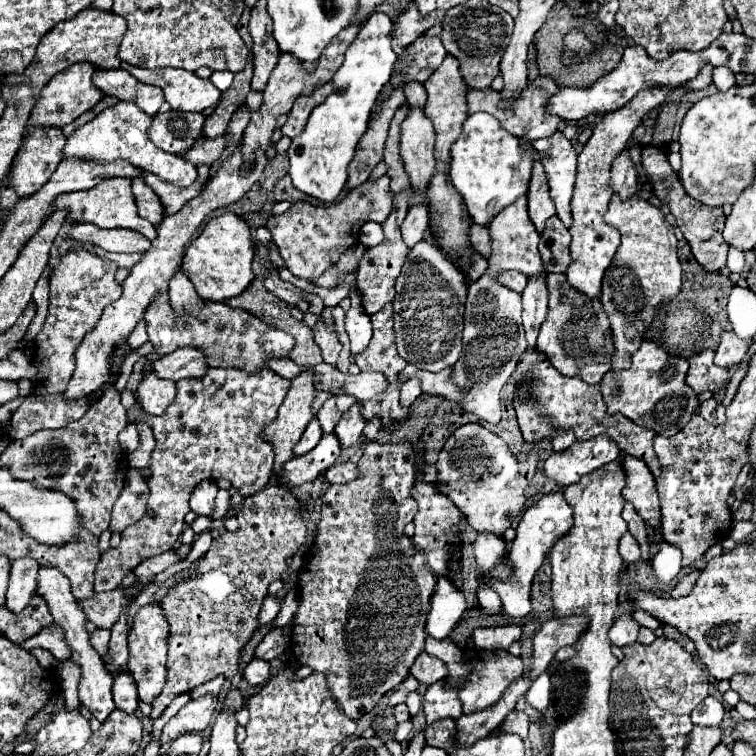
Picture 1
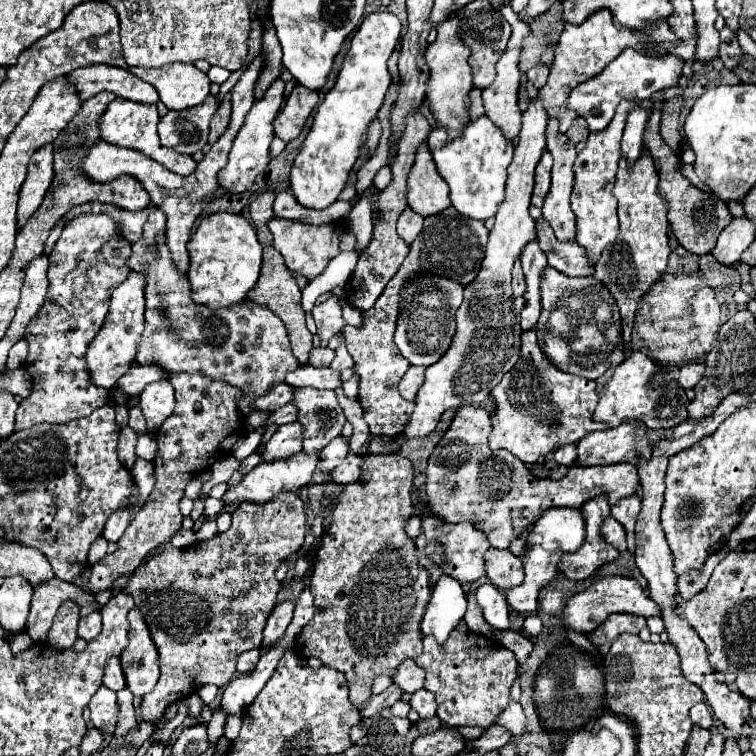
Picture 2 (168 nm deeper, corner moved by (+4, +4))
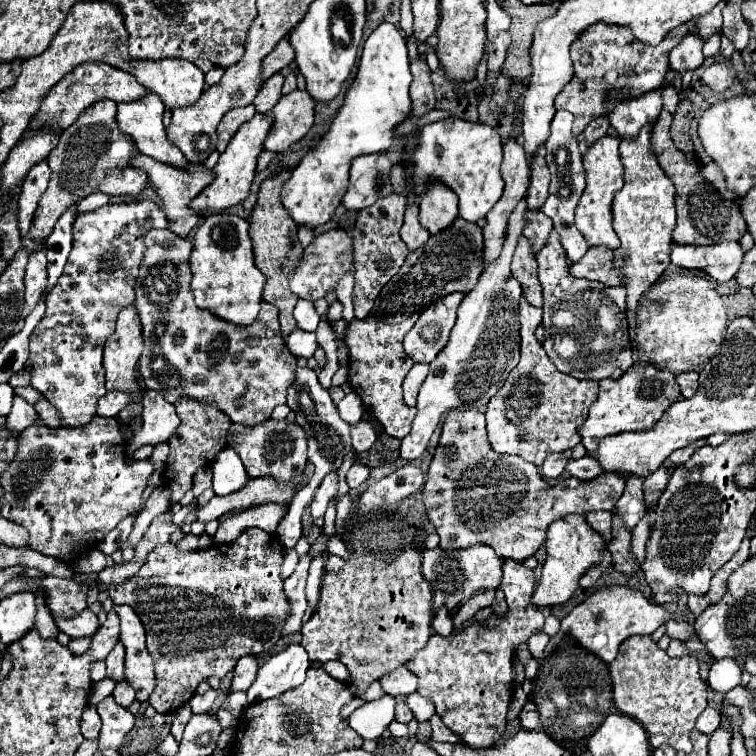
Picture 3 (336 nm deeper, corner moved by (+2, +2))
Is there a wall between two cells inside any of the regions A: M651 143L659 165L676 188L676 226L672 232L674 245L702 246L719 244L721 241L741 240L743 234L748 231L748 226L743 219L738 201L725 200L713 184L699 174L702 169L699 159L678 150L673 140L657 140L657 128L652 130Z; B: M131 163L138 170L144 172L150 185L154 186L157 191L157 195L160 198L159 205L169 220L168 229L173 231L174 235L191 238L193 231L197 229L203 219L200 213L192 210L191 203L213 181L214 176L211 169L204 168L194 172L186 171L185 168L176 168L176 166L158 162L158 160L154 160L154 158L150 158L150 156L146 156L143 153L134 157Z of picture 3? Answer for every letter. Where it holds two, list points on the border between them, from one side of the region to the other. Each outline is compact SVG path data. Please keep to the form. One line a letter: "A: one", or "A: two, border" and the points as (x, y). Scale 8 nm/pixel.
A: one
B: one

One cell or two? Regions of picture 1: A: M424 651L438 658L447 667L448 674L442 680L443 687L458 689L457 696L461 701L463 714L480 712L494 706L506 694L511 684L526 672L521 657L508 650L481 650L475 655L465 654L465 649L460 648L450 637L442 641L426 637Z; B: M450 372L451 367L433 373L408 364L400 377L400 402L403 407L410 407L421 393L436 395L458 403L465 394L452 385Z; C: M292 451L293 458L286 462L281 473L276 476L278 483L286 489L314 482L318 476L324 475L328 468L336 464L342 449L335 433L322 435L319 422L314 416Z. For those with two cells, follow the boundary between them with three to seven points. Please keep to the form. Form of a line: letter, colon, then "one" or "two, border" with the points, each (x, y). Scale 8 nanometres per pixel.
A: one
B: two, border (400, 385), (409, 377), (415, 375), (420, 382), (420, 388), (423, 392)
C: two, border (322, 435), (319, 441), (305, 454), (293, 455)

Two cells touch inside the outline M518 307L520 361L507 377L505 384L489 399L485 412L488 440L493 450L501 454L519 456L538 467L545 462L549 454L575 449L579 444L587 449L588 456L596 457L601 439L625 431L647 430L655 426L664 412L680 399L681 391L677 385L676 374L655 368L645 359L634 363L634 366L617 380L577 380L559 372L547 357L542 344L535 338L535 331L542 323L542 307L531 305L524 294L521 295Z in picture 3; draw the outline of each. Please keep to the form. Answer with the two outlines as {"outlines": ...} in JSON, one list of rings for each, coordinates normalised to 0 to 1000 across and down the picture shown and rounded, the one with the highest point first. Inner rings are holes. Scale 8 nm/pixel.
{"outlines":[[[[689,390],[687,397],[688,478],[673,495],[665,511],[644,533],[642,545],[646,582],[652,595],[663,601],[683,602],[714,618],[731,598],[761,594],[769,585],[765,567],[790,529],[791,505],[763,503],[739,492],[712,448],[708,438],[717,427],[717,406],[701,402]]],[[[853,475],[839,480],[821,500],[795,503],[791,511],[790,529],[779,538],[776,553],[765,567],[767,587],[776,594],[776,602],[784,604],[790,602],[795,581],[827,570],[856,569],[866,563],[878,545],[901,525],[894,495],[866,487]]]]}

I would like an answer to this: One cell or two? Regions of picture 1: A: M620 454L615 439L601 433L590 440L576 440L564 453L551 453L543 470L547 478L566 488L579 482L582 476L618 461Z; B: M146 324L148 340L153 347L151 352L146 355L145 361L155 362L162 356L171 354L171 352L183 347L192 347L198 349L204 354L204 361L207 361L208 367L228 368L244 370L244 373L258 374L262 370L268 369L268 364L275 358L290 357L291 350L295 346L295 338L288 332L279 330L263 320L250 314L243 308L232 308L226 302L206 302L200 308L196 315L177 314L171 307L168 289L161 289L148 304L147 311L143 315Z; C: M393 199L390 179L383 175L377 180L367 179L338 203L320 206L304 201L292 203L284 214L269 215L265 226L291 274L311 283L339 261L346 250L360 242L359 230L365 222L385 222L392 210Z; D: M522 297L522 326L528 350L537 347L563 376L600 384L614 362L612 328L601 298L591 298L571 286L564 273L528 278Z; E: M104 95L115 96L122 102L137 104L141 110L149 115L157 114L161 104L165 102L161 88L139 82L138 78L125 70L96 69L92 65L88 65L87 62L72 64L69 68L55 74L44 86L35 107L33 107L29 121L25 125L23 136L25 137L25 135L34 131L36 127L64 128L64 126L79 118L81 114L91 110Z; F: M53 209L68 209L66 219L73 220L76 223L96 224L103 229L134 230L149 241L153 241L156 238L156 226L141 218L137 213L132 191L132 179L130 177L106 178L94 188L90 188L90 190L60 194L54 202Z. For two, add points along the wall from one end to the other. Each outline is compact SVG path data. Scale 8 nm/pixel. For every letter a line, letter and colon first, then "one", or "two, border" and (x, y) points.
A: one
B: one
C: one
D: two, border (547, 274), (545, 278), (548, 292), (547, 313), (538, 329), (536, 346)
E: two, border (96, 69), (92, 73), (91, 80), (104, 94)
F: one

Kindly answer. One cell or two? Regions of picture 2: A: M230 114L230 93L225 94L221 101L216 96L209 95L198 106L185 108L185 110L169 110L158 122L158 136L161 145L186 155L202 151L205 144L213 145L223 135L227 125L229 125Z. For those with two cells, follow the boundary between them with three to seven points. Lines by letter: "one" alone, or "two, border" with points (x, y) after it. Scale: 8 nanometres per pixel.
A: two, border (220, 101), (210, 117), (208, 142)

